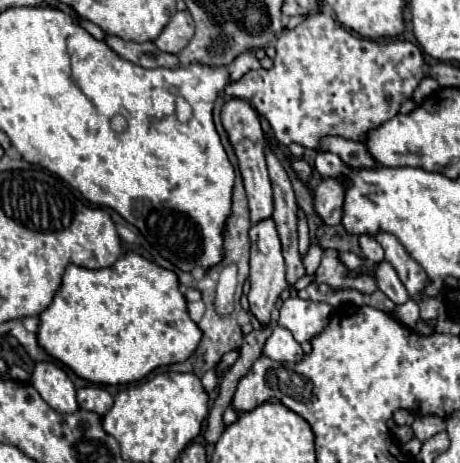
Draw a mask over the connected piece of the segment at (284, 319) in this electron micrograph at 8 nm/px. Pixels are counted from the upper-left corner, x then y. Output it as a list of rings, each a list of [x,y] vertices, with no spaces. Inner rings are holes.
[[[288,297],[280,307],[278,325],[288,329],[298,343],[312,341],[324,325],[328,325],[332,307],[326,303],[304,301],[300,297]]]

